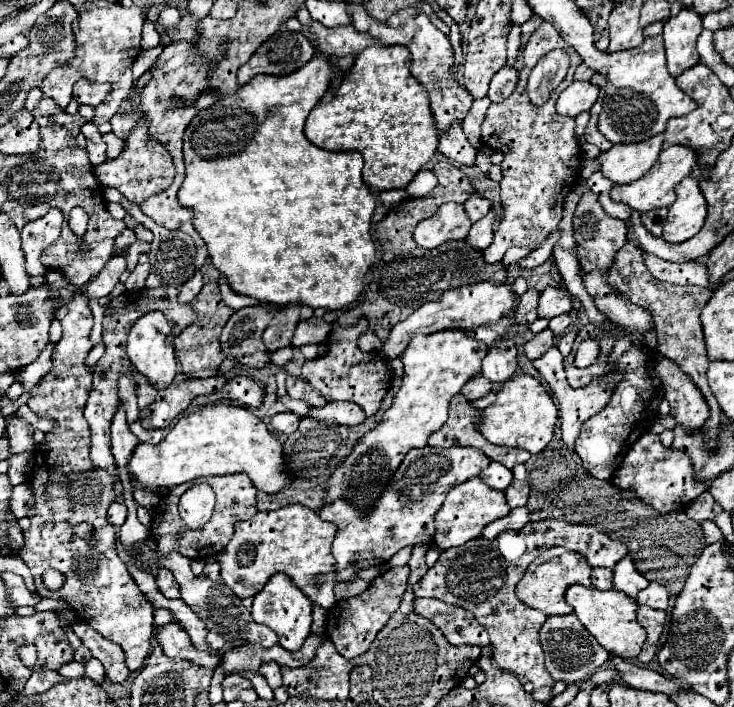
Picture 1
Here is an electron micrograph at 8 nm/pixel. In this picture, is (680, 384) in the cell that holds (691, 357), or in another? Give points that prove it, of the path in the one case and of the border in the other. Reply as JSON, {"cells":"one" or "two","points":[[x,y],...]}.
{"cells":"two","points":[[663,355],[677,363],[682,368],[682,371],[688,374],[688,377],[691,377],[695,386],[699,388],[700,393],[705,398]]}

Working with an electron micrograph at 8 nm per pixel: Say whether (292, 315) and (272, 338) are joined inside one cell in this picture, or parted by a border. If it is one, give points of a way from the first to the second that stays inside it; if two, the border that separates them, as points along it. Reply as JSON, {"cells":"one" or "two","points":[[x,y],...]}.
{"cells":"one","points":[[280,326]]}

